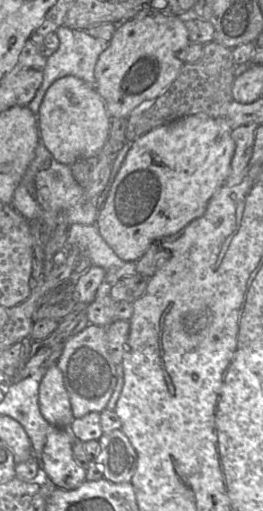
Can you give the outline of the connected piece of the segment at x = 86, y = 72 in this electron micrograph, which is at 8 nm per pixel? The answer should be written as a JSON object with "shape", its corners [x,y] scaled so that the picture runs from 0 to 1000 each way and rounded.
{"shape":[[[240,49],[228,51],[209,65],[224,74],[224,92],[209,102],[183,108],[179,125],[163,145],[163,159],[137,178],[125,194],[103,205],[114,217],[137,225],[137,229],[144,227],[152,204],[179,174],[224,153],[247,149],[285,149],[361,174],[361,127],[376,108],[411,92],[414,86],[392,76],[342,70],[319,59],[270,57]]]}

